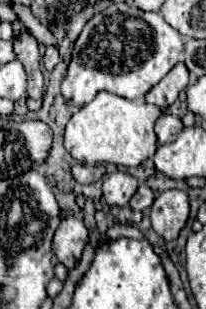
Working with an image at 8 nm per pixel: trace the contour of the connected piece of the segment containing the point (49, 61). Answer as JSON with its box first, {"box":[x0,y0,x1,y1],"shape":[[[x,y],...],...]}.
{"box":[43,46,59,72],"shape":[[[47,46],[47,52],[45,52],[45,56],[43,56],[43,64],[45,64],[45,68],[49,70],[49,72],[53,72],[53,68],[59,64],[59,52],[57,52],[57,48],[55,46]]]}

